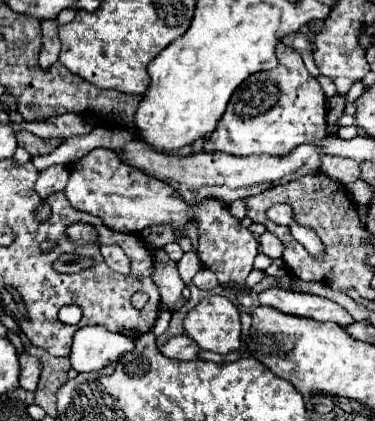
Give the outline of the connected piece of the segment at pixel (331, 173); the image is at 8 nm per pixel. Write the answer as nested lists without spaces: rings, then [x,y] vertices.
[[[324,155],[322,157],[322,171],[326,171],[326,175],[342,185],[354,183],[358,179],[358,163],[352,159],[340,159],[340,157],[330,157]]]

